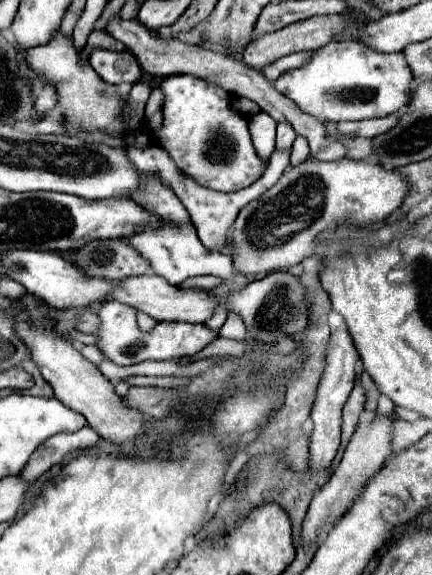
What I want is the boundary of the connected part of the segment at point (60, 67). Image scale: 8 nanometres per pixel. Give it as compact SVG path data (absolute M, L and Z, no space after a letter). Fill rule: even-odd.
M61 32L45 46L31 48L27 52L27 60L31 68L41 74L43 82L55 82L59 90L59 108L65 116L65 126L69 134L73 136L77 130L101 130L109 134L121 134L127 132L125 124L121 122L121 108L125 100L117 94L117 86L103 84L97 78L97 72L91 70L89 64L79 62L79 52L73 48L73 40L63 36Z

